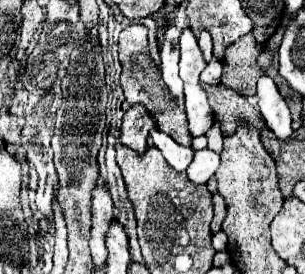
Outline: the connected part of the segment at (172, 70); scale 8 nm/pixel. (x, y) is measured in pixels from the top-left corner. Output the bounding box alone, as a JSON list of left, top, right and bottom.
[160,23,184,105]

